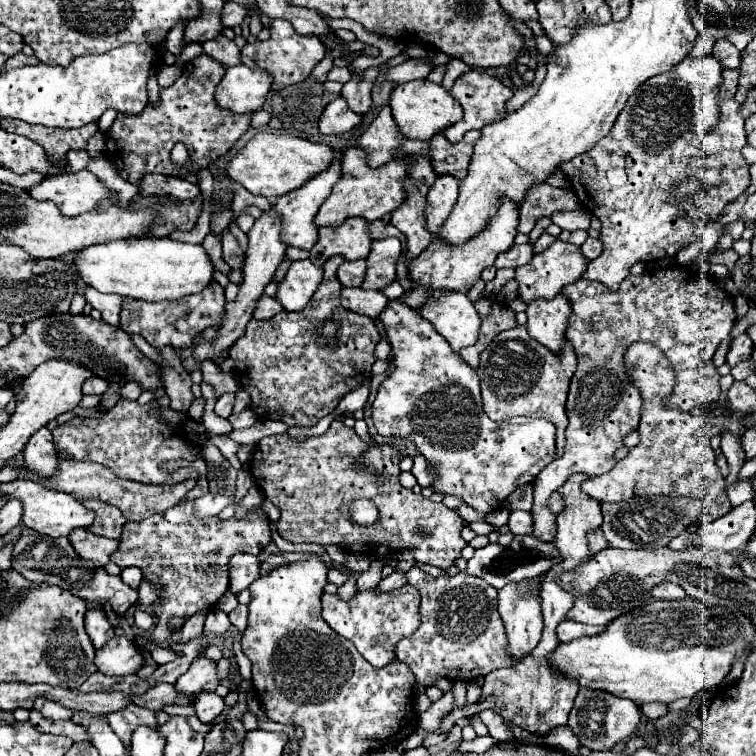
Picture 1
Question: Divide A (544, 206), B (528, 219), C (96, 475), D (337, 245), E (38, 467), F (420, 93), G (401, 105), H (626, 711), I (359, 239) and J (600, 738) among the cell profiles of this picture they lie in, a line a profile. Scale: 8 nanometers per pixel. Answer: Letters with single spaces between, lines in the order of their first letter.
A B
C
D I
E
F G
H J

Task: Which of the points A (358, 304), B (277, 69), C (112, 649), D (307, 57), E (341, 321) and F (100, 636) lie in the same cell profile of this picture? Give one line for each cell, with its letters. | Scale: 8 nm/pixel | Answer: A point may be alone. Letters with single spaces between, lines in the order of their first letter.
A
B D
C
E
F

